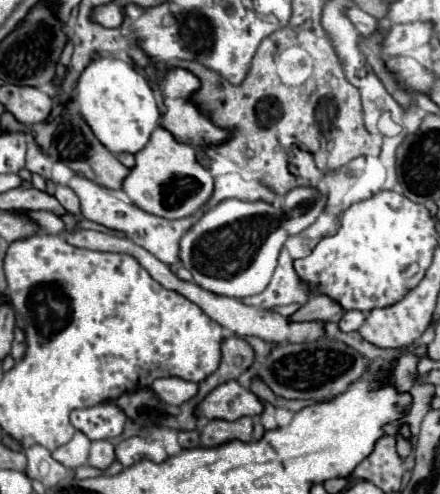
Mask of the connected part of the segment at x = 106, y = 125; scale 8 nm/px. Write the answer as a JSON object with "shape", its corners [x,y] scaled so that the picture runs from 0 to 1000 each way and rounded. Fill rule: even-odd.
{"shape":[[[223,115],[205,123],[177,160],[173,204],[223,285],[264,314],[277,306],[300,314],[314,310],[336,289],[336,277],[364,241],[345,176],[327,148],[309,132],[259,115]]]}

